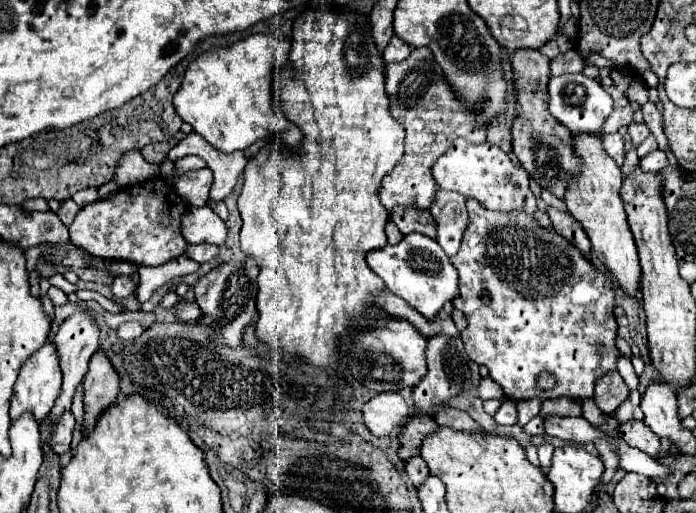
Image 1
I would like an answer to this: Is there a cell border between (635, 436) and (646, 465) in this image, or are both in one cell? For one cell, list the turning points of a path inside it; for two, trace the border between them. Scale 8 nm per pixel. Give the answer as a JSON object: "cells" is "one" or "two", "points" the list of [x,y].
{"cells":"two","points":[[618,436],[630,446],[639,448],[642,452],[653,456]]}

